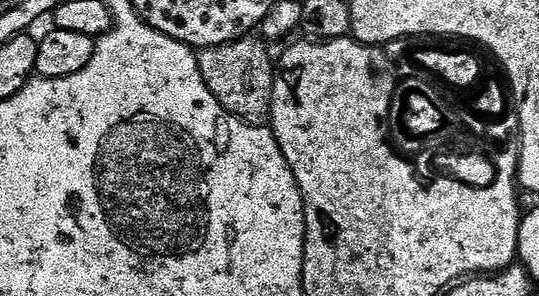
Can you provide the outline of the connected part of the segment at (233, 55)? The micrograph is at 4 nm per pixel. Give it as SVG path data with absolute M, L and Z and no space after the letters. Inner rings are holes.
M260 38L236 40L223 46L200 49L197 61L207 82L207 90L232 116L238 116L245 124L270 123L273 114L274 57L269 57L266 41Z

